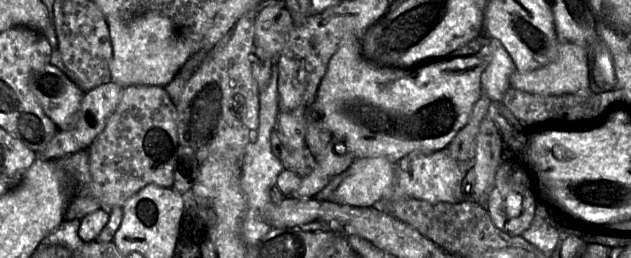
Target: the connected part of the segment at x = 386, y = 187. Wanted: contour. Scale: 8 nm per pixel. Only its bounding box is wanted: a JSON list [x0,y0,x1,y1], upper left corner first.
[332,157,395,207]

